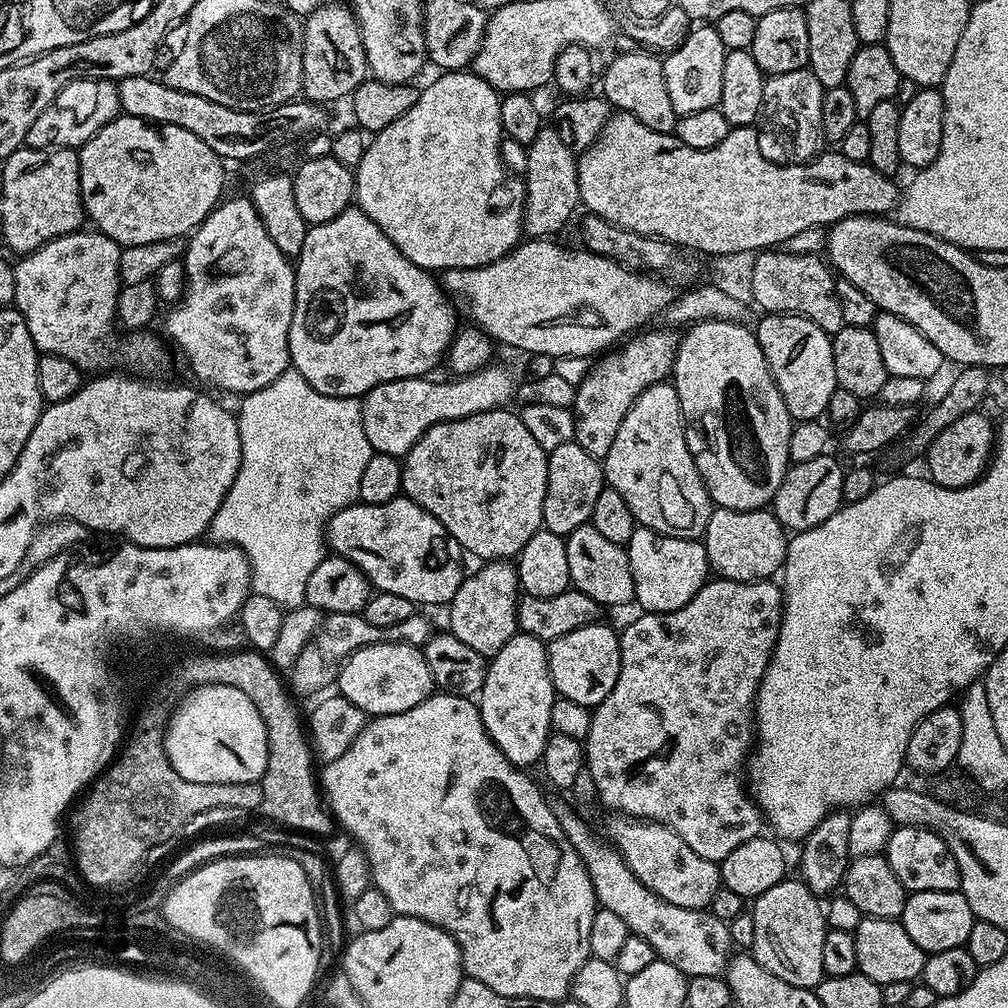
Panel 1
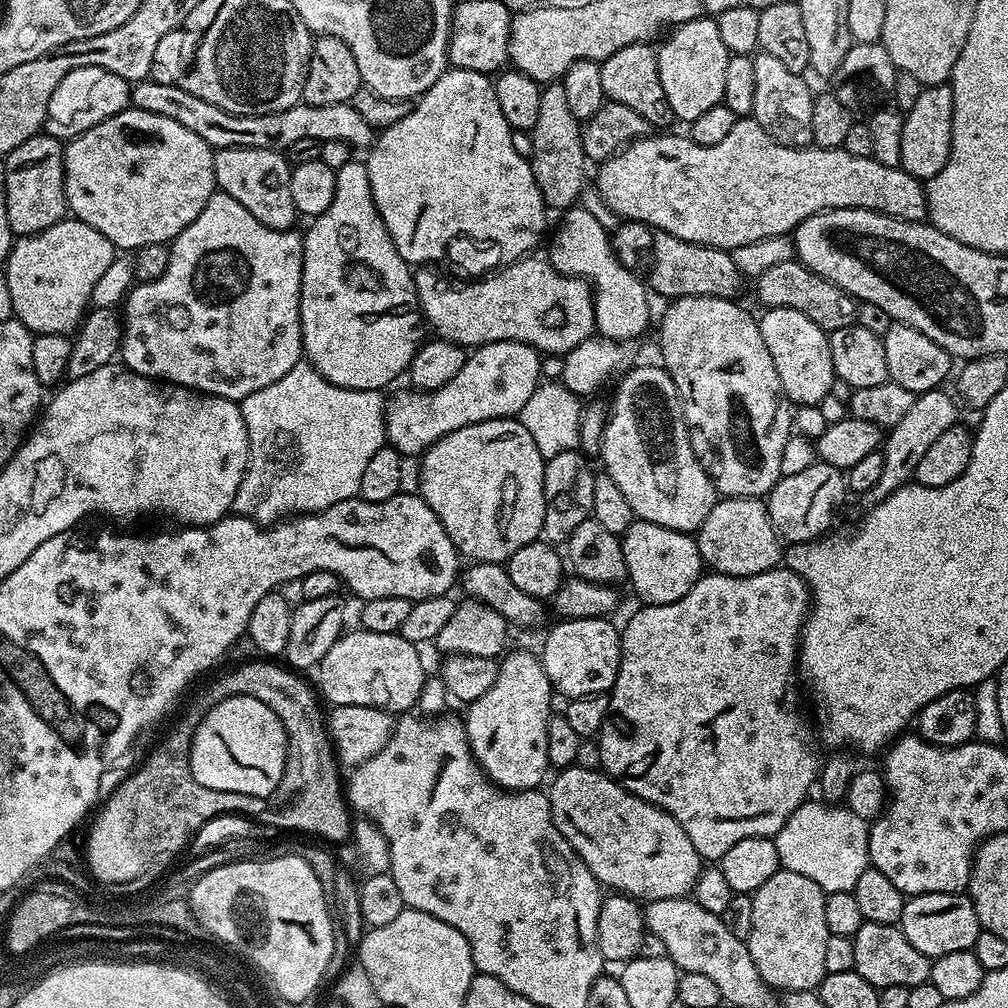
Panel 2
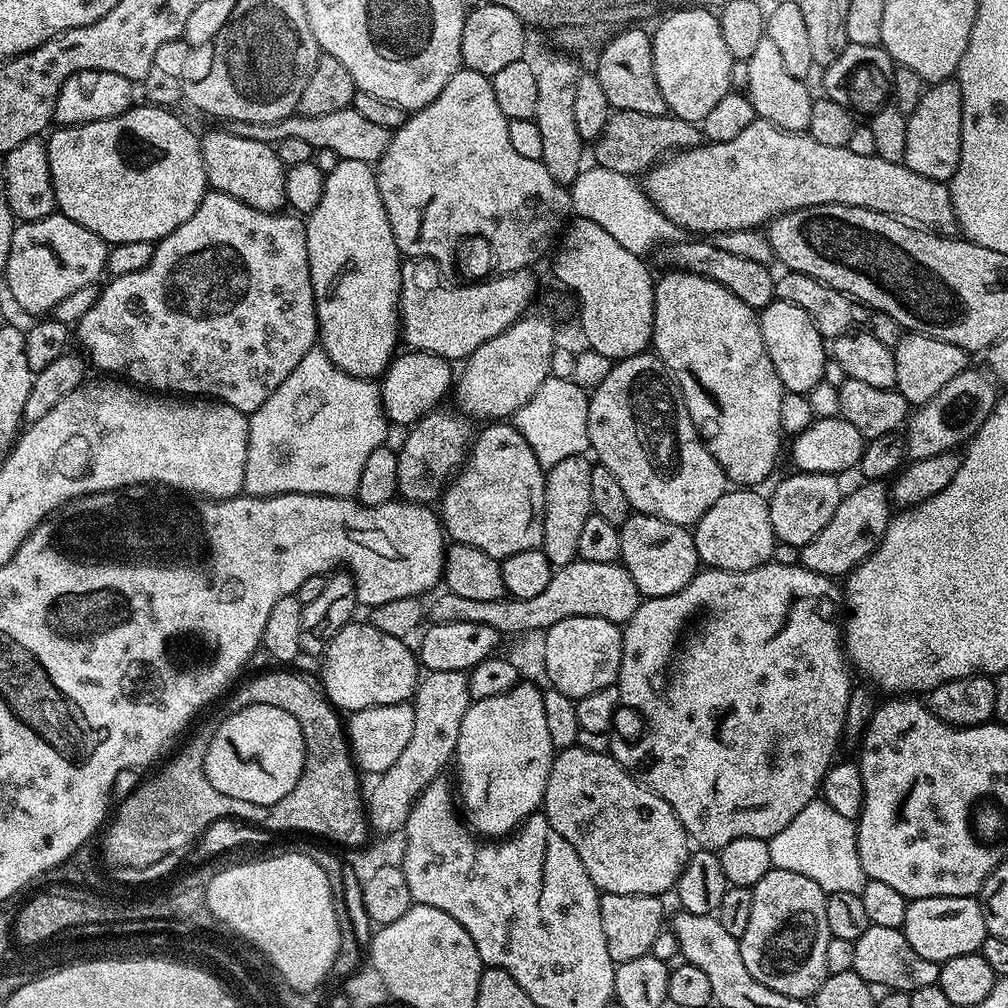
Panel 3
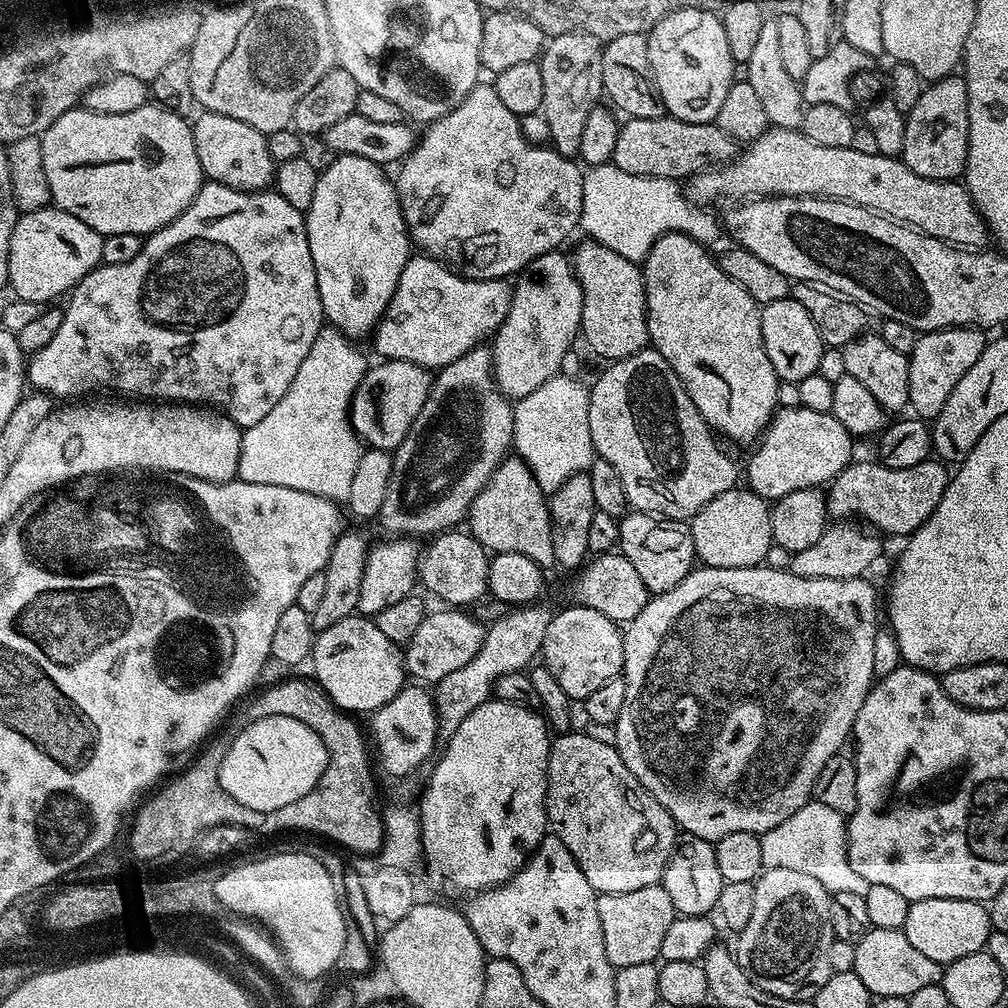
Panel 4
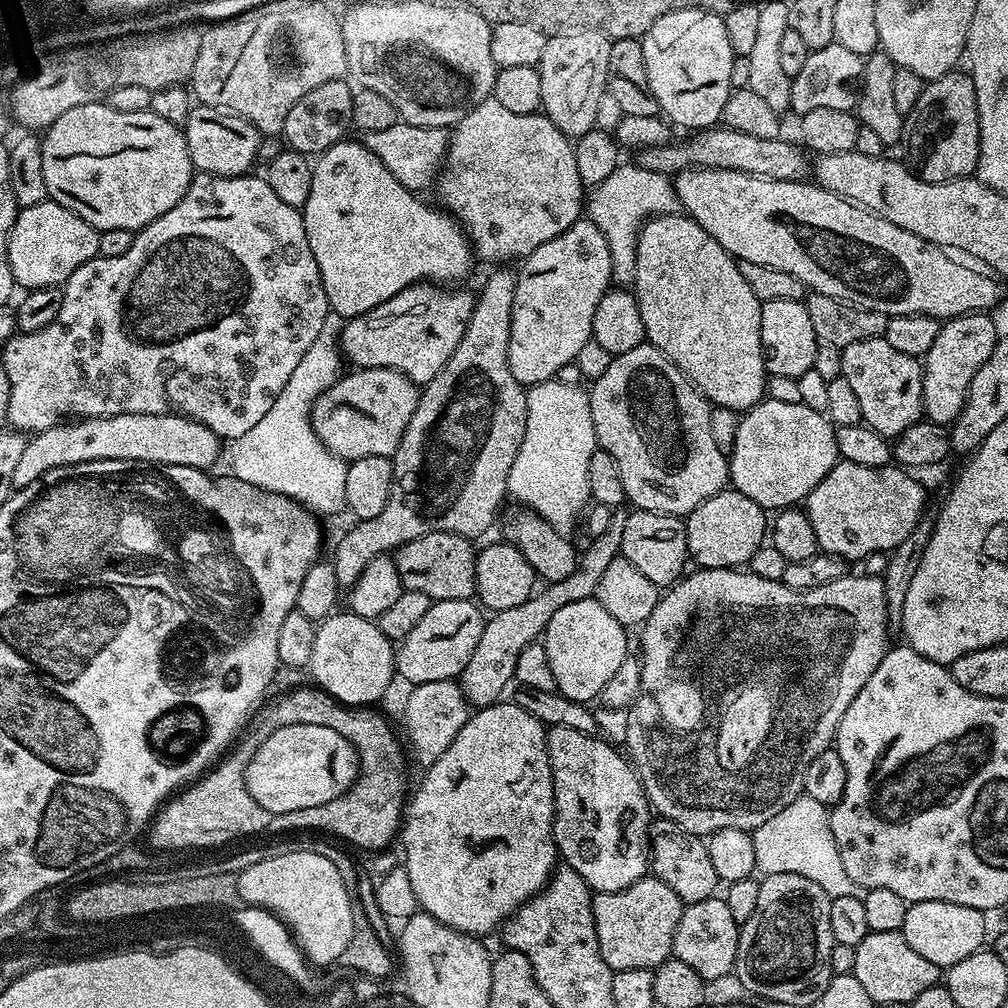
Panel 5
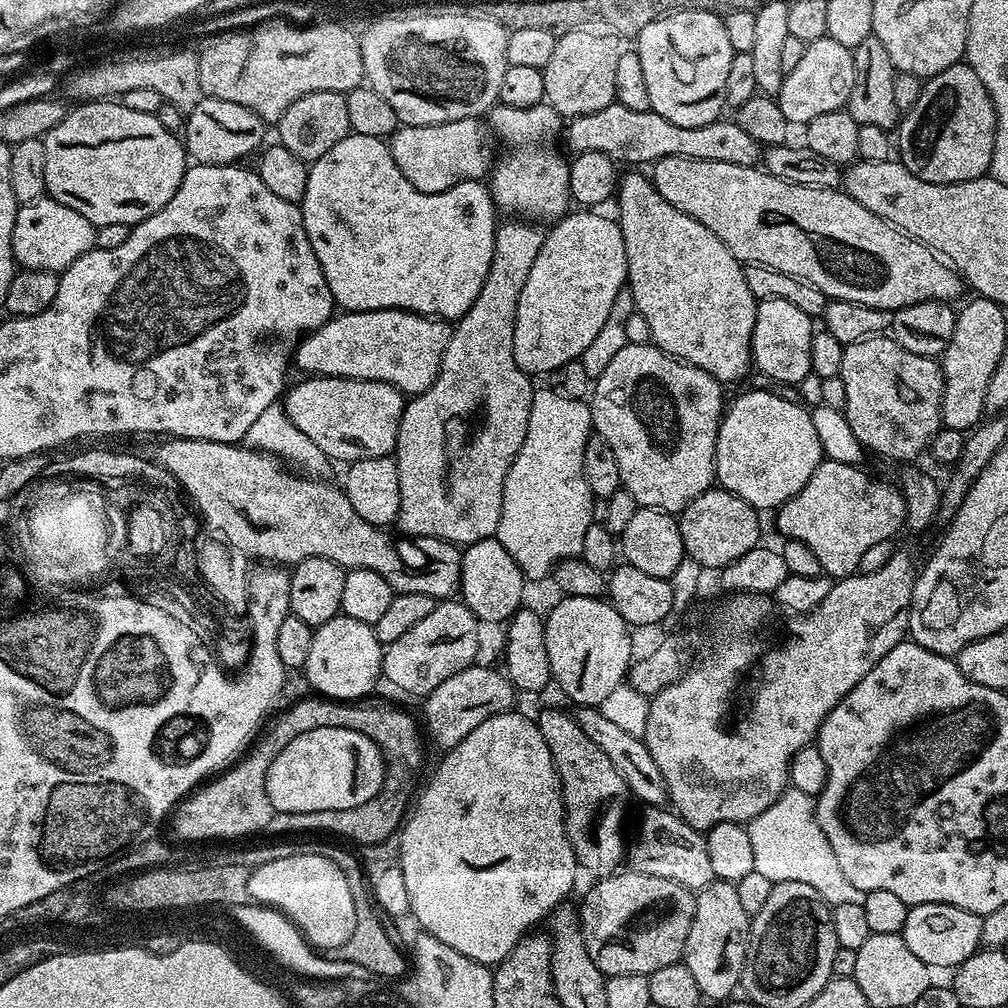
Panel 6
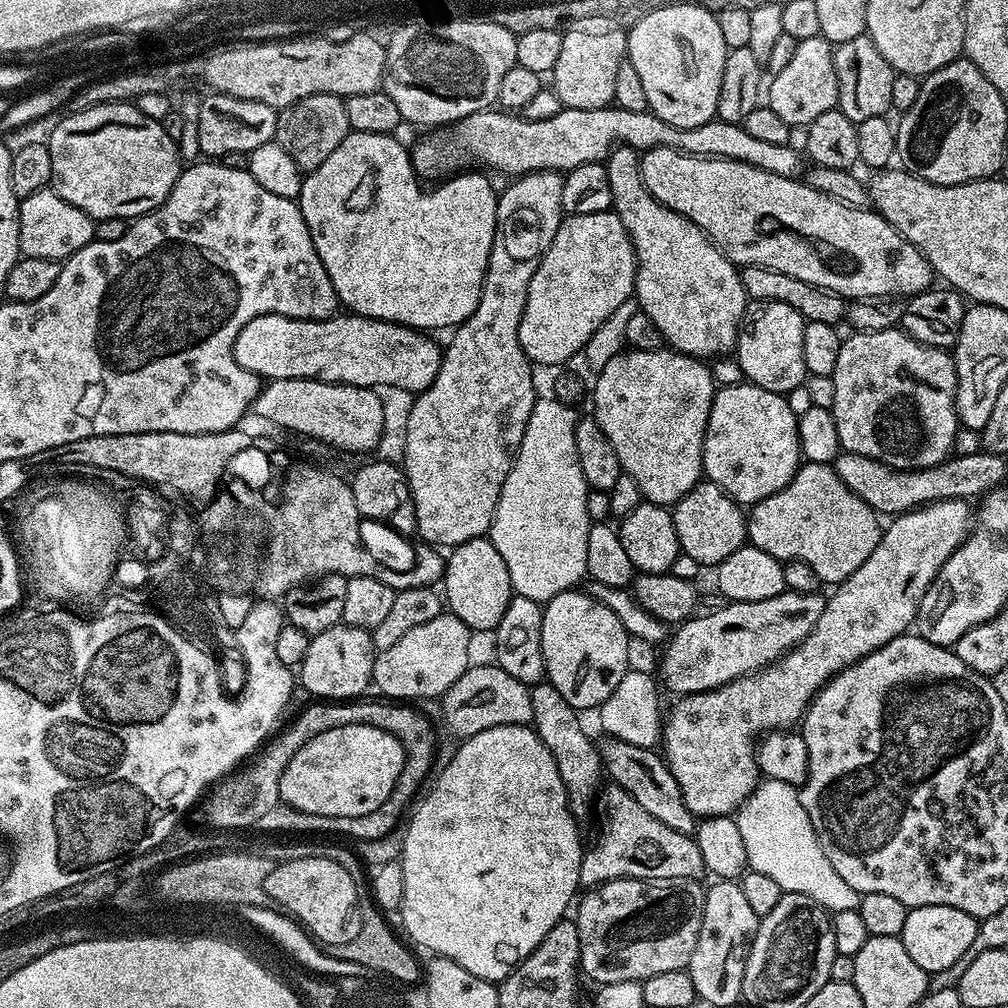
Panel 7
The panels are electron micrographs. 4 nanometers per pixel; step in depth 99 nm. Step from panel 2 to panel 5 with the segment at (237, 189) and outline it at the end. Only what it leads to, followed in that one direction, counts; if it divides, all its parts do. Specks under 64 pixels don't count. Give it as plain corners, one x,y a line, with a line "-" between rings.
200,104
193,107
188,121
182,125
182,131
190,150
192,167
197,173
242,176
253,171
252,163
256,160
262,137
250,121
243,120
236,113

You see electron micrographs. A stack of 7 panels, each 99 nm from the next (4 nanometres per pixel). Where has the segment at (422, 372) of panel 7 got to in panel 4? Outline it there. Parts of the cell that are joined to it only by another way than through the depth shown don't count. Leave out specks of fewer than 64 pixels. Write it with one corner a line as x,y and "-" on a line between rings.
413,254
400,275
396,293
374,329
377,357
405,360
429,370
445,368
500,329
512,301
507,279
473,280
455,276
437,257

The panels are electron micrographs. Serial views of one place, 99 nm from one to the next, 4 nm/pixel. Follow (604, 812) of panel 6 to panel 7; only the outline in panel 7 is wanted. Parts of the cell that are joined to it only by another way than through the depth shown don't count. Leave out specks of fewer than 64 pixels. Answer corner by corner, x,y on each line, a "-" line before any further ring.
547,682
531,685
532,694
532,722
531,727
536,729
536,733
542,738
542,742
546,746
546,750
550,750
550,754
554,758
554,762
558,766
558,772
562,774
562,782
566,786
566,794
568,795
568,805
572,807
572,815
577,818
583,818
588,811
593,811
594,801
597,799
598,793
602,788
602,761
601,749
592,745
592,740
586,733
580,729
580,720
577,709
570,706
570,702
566,702
566,698
562,698
562,694
558,694
558,690
554,690
554,686

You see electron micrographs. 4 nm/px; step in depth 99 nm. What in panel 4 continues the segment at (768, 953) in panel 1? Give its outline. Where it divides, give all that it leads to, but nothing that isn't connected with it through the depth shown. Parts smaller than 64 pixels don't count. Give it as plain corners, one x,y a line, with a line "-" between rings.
765,868
754,883
754,911
746,930
742,930
735,937
736,961
764,992
787,1000
811,1001
818,994
818,990
826,986
833,973
830,966
830,946
834,939
830,922
832,896
826,886
818,882
818,878
810,878
810,874
801,874
798,870

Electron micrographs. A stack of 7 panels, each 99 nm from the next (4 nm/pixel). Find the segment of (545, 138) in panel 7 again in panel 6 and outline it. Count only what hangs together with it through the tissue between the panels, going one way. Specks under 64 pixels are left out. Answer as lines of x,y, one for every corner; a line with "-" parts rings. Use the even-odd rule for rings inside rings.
614,102
610,106
606,106
606,110
598,110
594,114
586,114
585,116
571,117
567,121
566,132
567,128
568,148
572,154
581,152
606,154
621,165
628,164
624,166
644,166
640,164
651,166
657,160
671,156
698,158
706,162
730,162
747,168
757,167
762,160
762,145
754,142
754,138
750,138
750,134
746,134
746,130
742,130
742,126
738,126
735,119
732,118
728,118
728,120
721,118
706,126
674,126
674,122
662,118
662,114
651,110
630,110
628,107
-
462,118
430,126
406,124
396,129
390,137
390,147
398,170
410,186
426,194
459,188
465,182
480,182
489,175
494,164
494,151
488,145
490,132
479,119

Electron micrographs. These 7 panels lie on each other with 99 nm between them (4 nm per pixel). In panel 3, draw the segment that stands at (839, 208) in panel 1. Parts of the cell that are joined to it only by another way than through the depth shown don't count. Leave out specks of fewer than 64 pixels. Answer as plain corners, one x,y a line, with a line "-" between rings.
759,118
750,122
750,126
746,126
746,130
742,130
742,134
738,134
738,138
730,138
730,142
709,143
707,146
686,148
683,151
674,151
664,156
662,160
647,170
643,179
645,180
642,180
642,186
647,195
655,202
656,208
662,210
672,222
688,234
715,234
717,232
729,232
730,230
750,230
751,228
760,230
769,222
775,220
776,217
786,214
790,210
798,210
806,206
822,206
823,204
841,204
842,206
858,206
866,210
874,210
942,236
955,237
958,232
956,215
952,206
952,195
948,193
948,184
945,181
922,178
922,174
914,174
914,170
907,168
904,163
886,162
886,158
881,156
854,154
854,150
850,150
848,147
822,146
822,142
814,142
814,138
810,135
803,132
787,132

